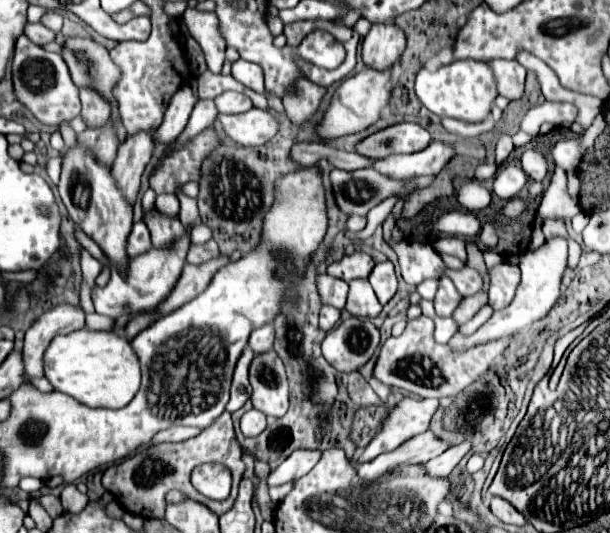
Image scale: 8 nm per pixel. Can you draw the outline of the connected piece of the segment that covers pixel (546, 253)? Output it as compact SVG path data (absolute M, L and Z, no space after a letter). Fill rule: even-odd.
M553 238L549 242L545 242L541 248L537 248L535 252L525 252L521 254L521 284L517 288L517 294L515 298L511 300L509 306L505 306L503 310L497 310L493 312L493 316L471 336L465 336L461 332L457 332L449 342L447 346L453 350L453 352L461 352L461 350L469 350L469 346L479 346L481 342L491 342L491 340L497 340L497 338L507 338L507 336L515 336L519 334L521 330L525 330L527 326L531 326L535 320L543 318L551 308L553 304L557 302L559 298L559 286L561 286L561 276L567 268L567 240L563 238Z

